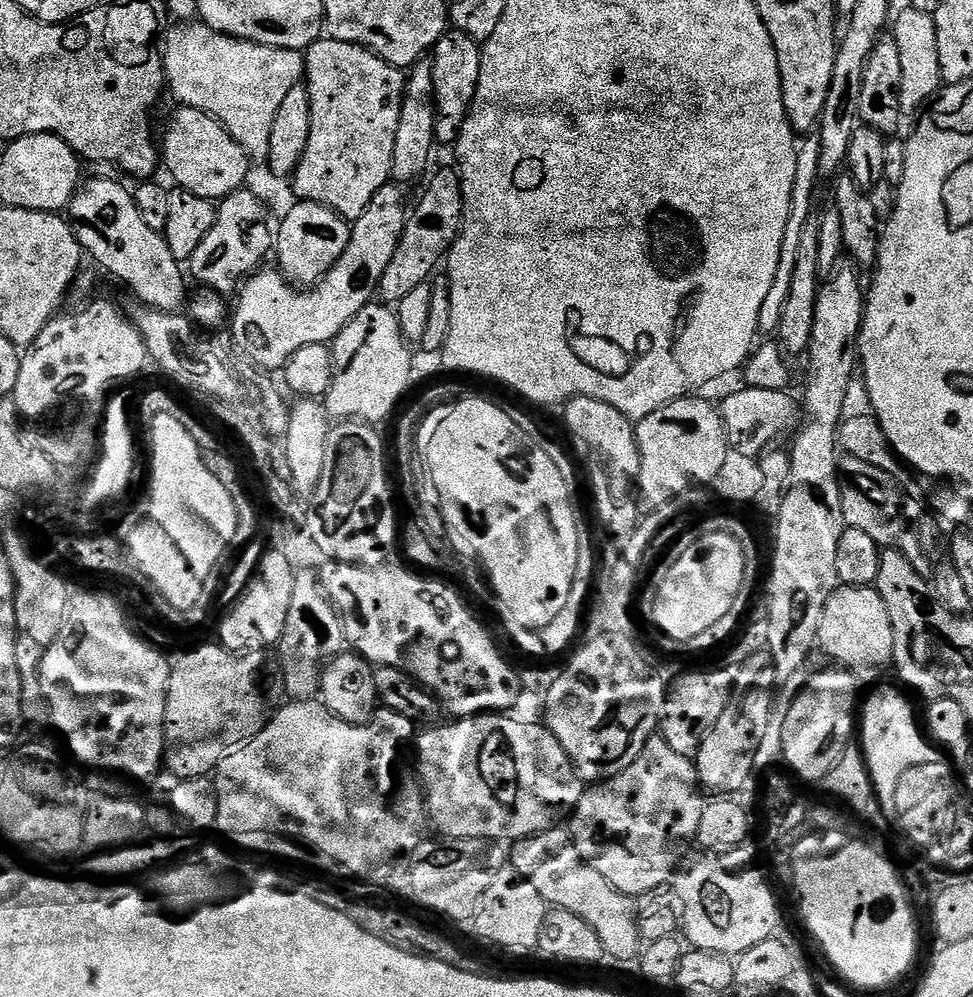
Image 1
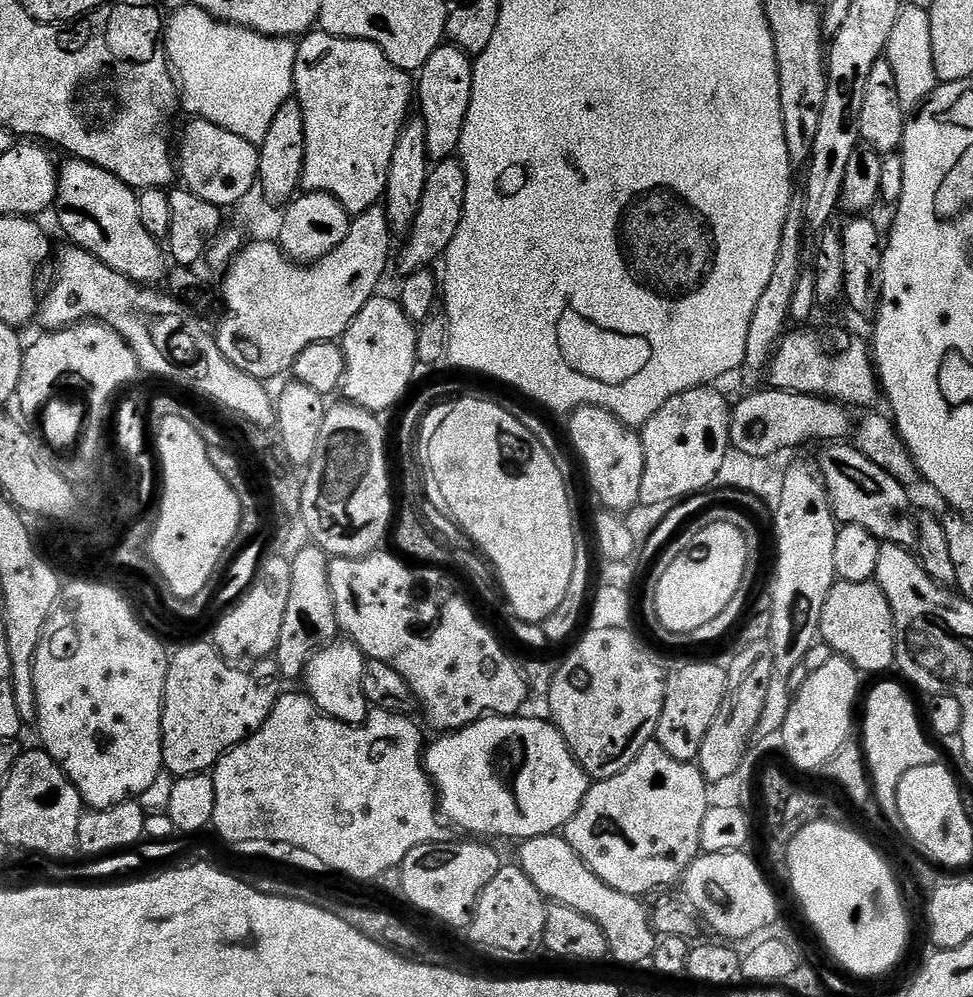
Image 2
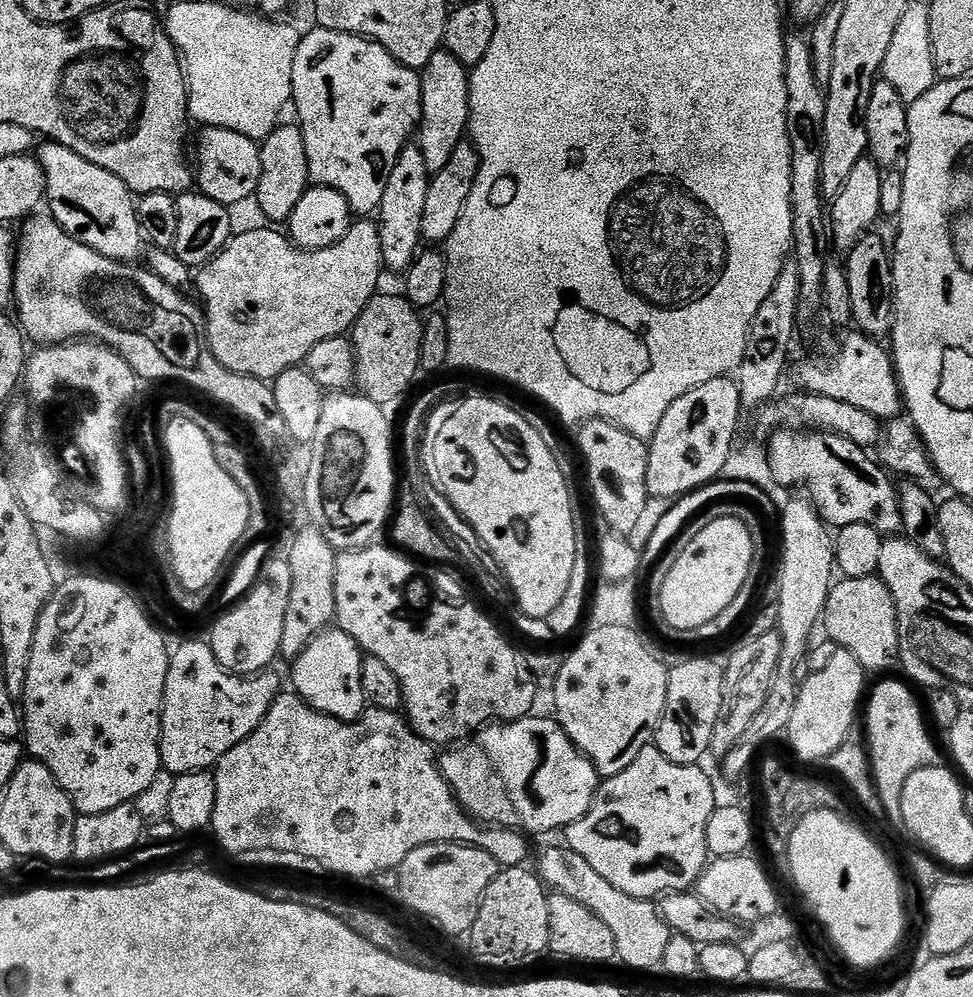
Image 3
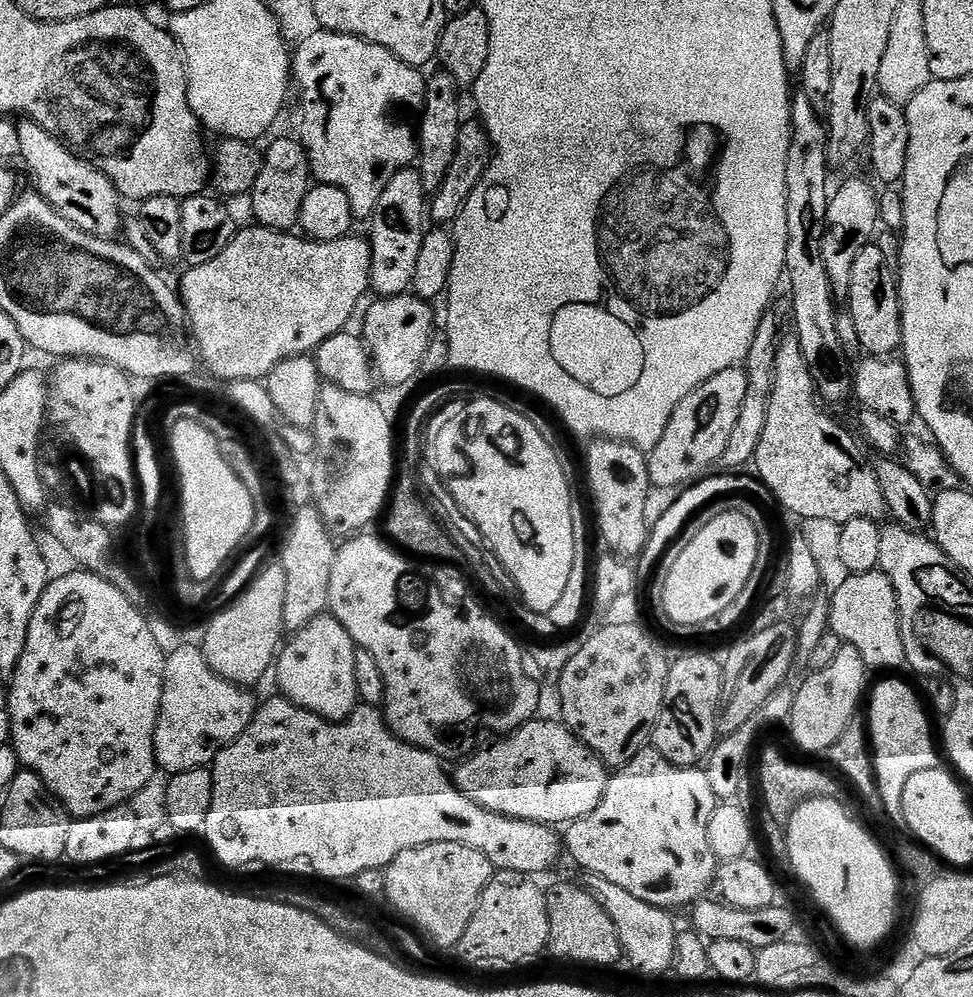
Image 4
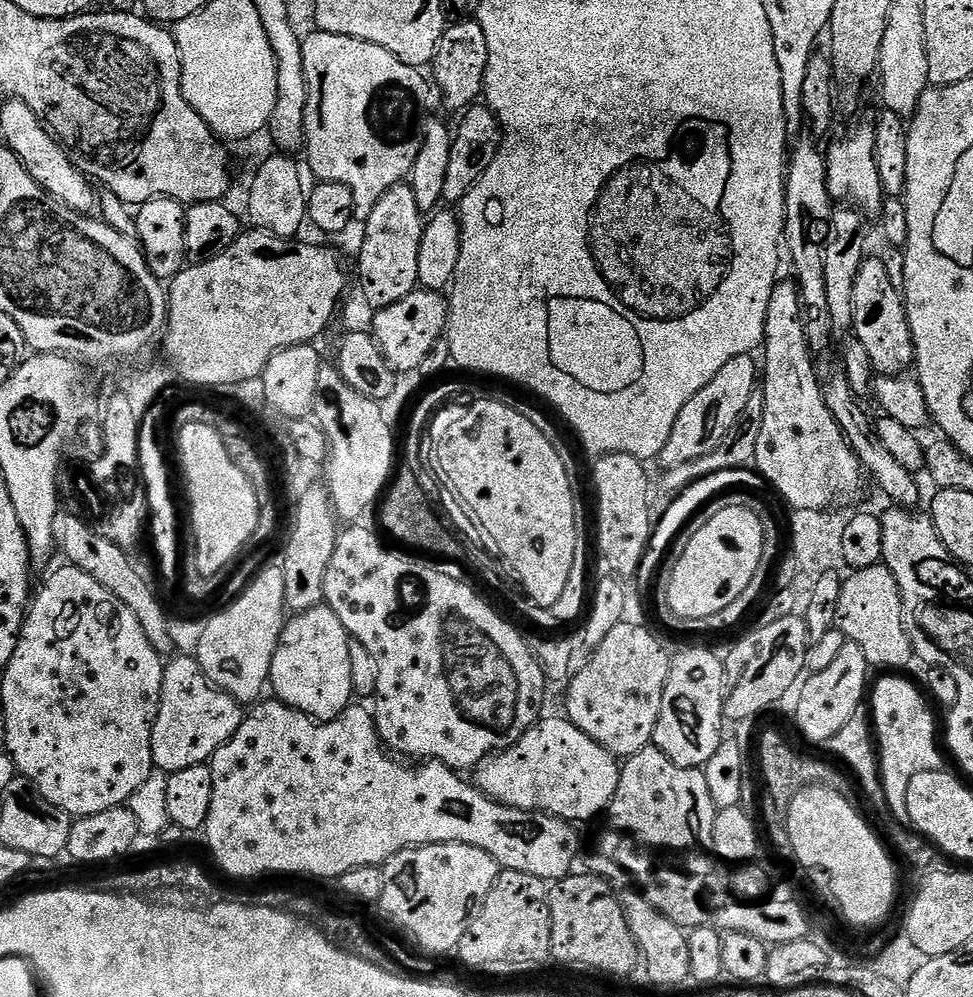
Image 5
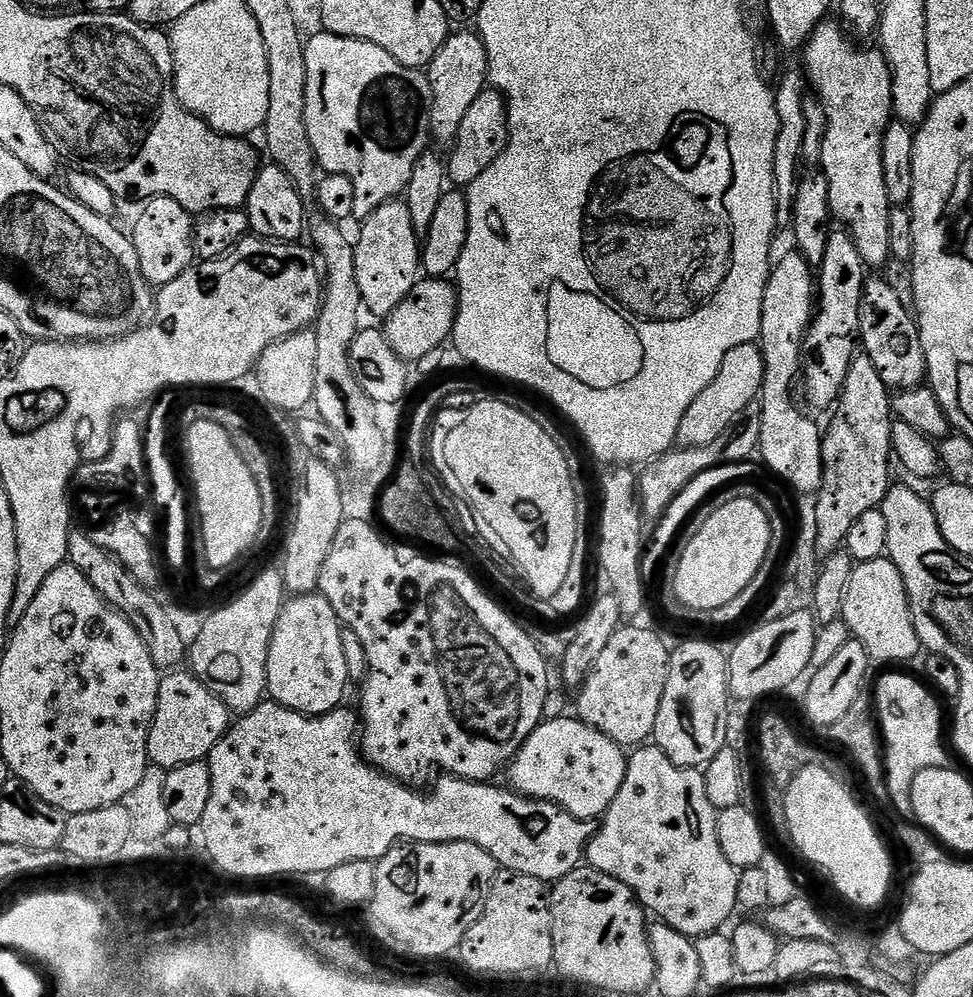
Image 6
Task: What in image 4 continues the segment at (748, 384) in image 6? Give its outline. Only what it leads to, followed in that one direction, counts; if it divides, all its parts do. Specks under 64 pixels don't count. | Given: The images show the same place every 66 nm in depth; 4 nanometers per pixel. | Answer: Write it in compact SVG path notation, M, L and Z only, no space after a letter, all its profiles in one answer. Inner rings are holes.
M743 367L727 368L678 402L678 410L674 410L670 422L666 422L666 430L658 446L654 446L646 456L651 487L683 489L699 481L711 464L719 465L726 442L730 442L730 434L734 434L734 426L738 426L747 385L748 376Z

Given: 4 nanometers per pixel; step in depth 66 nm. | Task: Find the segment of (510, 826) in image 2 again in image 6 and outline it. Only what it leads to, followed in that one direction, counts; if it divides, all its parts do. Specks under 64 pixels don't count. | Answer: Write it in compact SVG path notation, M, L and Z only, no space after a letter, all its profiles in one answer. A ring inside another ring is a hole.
M565 714L557 720L545 720L536 727L508 765L506 775L511 791L531 800L557 804L574 818L592 822L603 817L618 790L622 790L627 769L625 749L597 728Z

